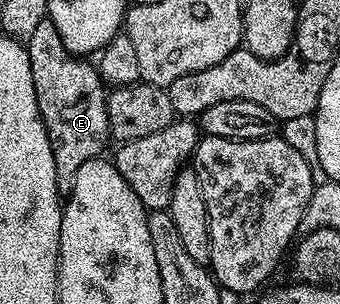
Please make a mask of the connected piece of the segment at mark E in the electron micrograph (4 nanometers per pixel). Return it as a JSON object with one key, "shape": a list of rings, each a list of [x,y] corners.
{"shape":[[[47,19],[36,26],[36,31],[25,38],[28,59],[32,67],[32,87],[36,91],[36,103],[46,128],[56,163],[56,179],[59,194],[68,195],[76,171],[93,157],[102,157],[106,141],[111,140],[108,111],[106,110],[107,86],[93,64],[64,47],[60,31]]]}

